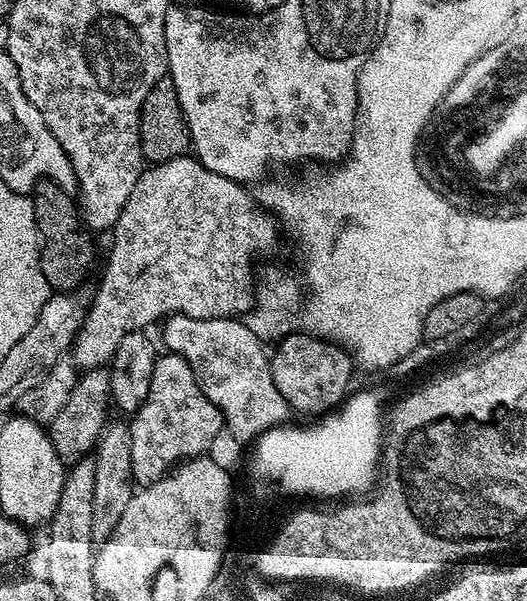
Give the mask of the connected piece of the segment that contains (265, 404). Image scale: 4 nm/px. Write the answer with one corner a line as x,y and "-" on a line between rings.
169,315
162,320
163,343
168,352
181,355
193,369
197,381
201,385
201,393
217,405
217,409
223,415
226,434
231,434
239,443
250,444
258,439
263,431
279,424
286,424
292,418
291,406
277,393
277,385
273,385
273,373
268,348
263,348
264,340
254,335
250,326
238,318
229,319
194,319
184,315

